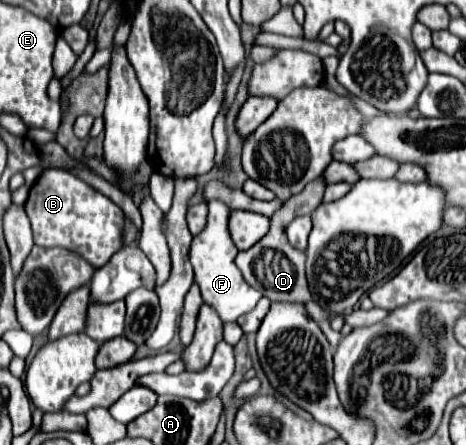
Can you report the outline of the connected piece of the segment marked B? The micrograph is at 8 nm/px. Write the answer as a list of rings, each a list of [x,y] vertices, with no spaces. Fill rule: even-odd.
[[[43,170],[25,202],[25,212],[33,226],[33,240],[43,248],[65,248],[83,256],[93,268],[105,266],[123,246],[125,214],[105,194],[63,170]]]

